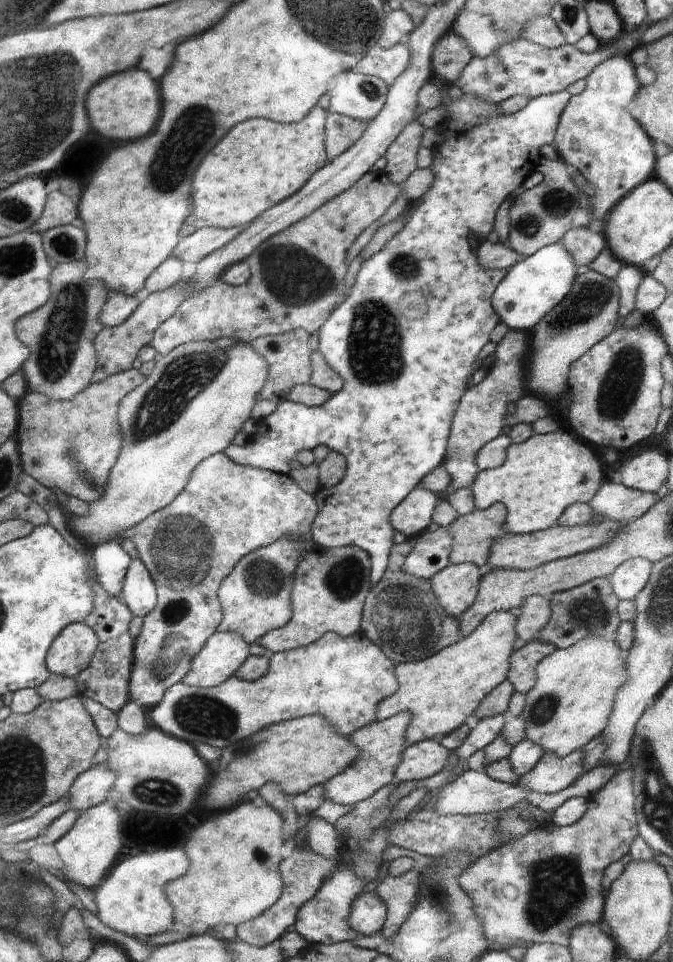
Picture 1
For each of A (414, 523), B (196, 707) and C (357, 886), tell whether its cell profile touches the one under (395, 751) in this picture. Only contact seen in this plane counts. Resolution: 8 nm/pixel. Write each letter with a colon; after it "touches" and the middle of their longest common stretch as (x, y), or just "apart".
A: apart
B: touches (361, 727)
C: apart

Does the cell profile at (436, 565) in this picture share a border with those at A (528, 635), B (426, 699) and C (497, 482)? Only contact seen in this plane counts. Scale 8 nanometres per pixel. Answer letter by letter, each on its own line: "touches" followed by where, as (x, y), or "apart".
A: apart
B: apart
C: apart

